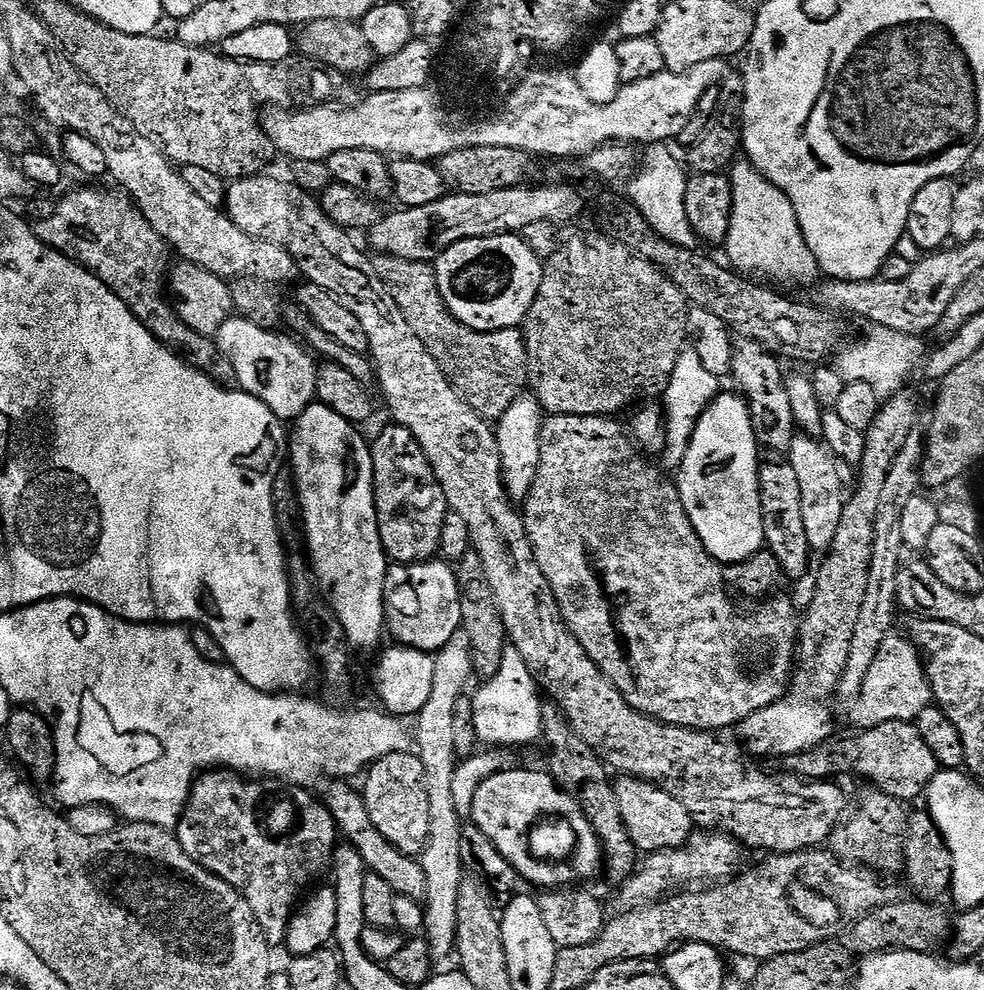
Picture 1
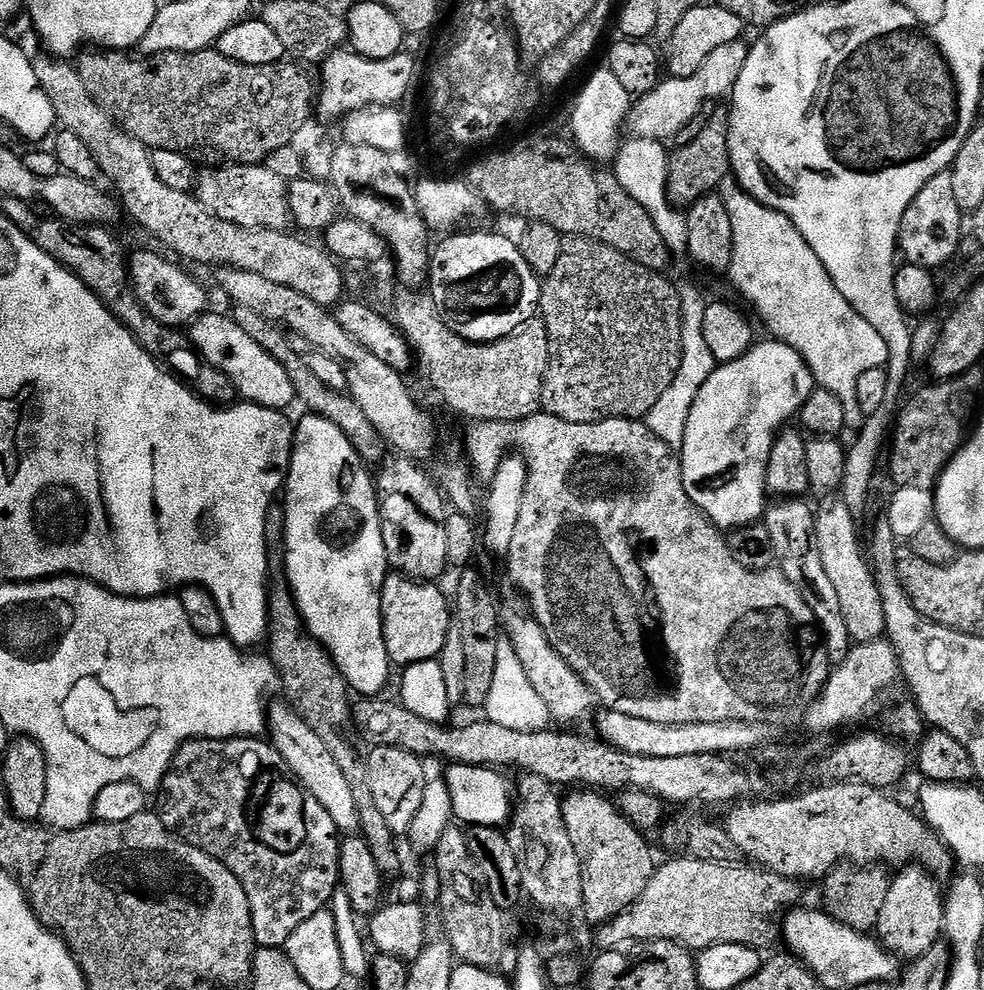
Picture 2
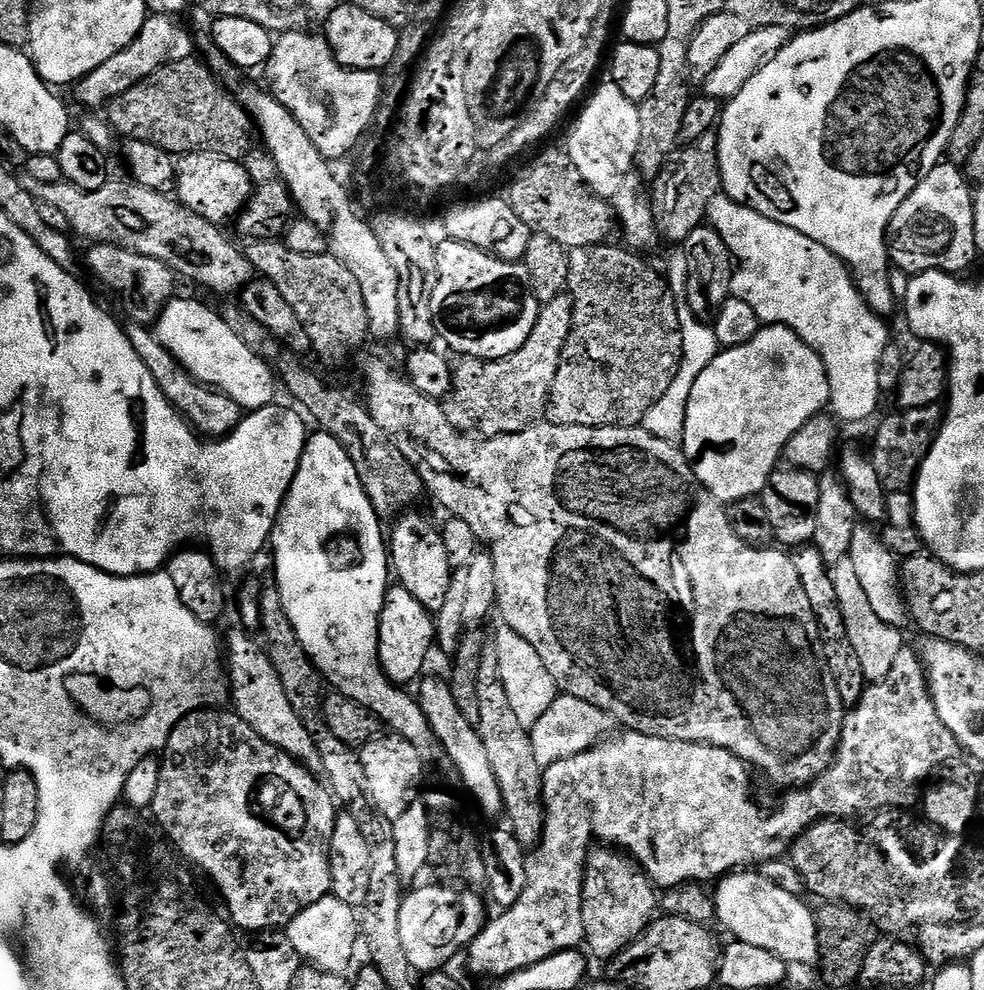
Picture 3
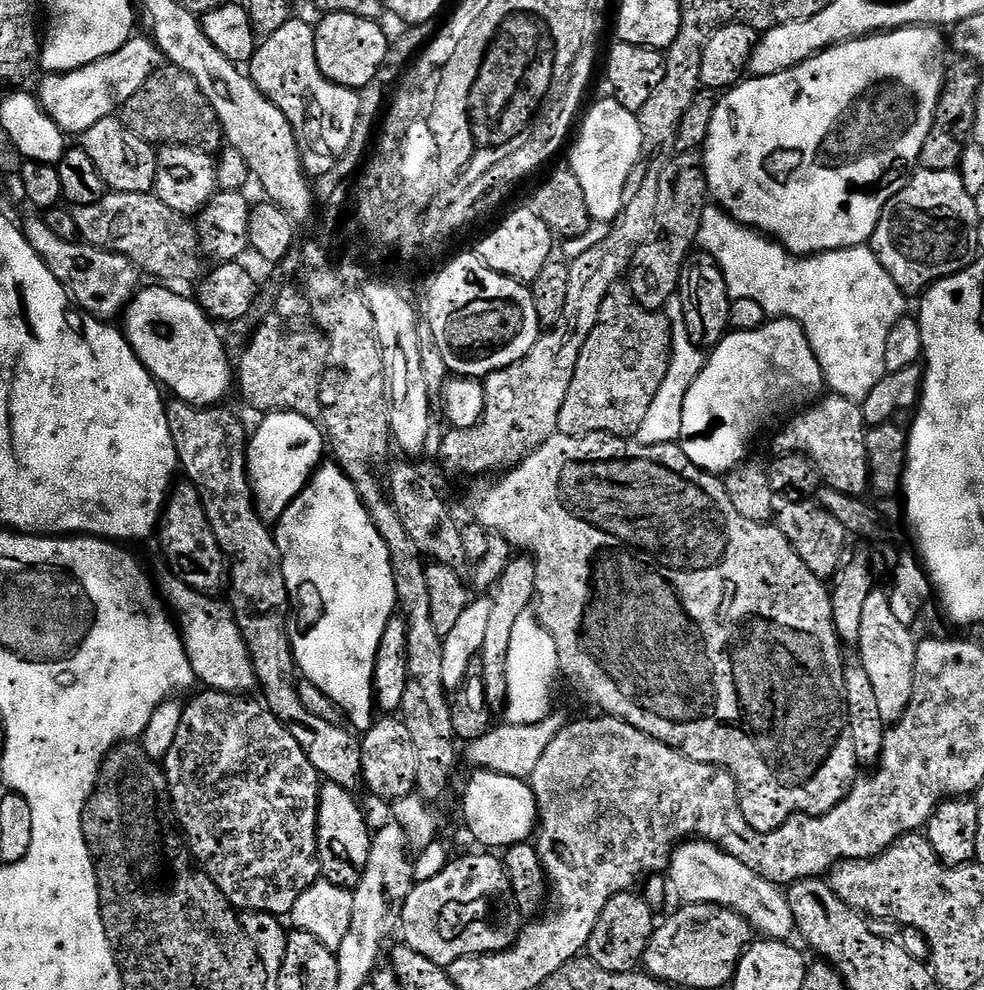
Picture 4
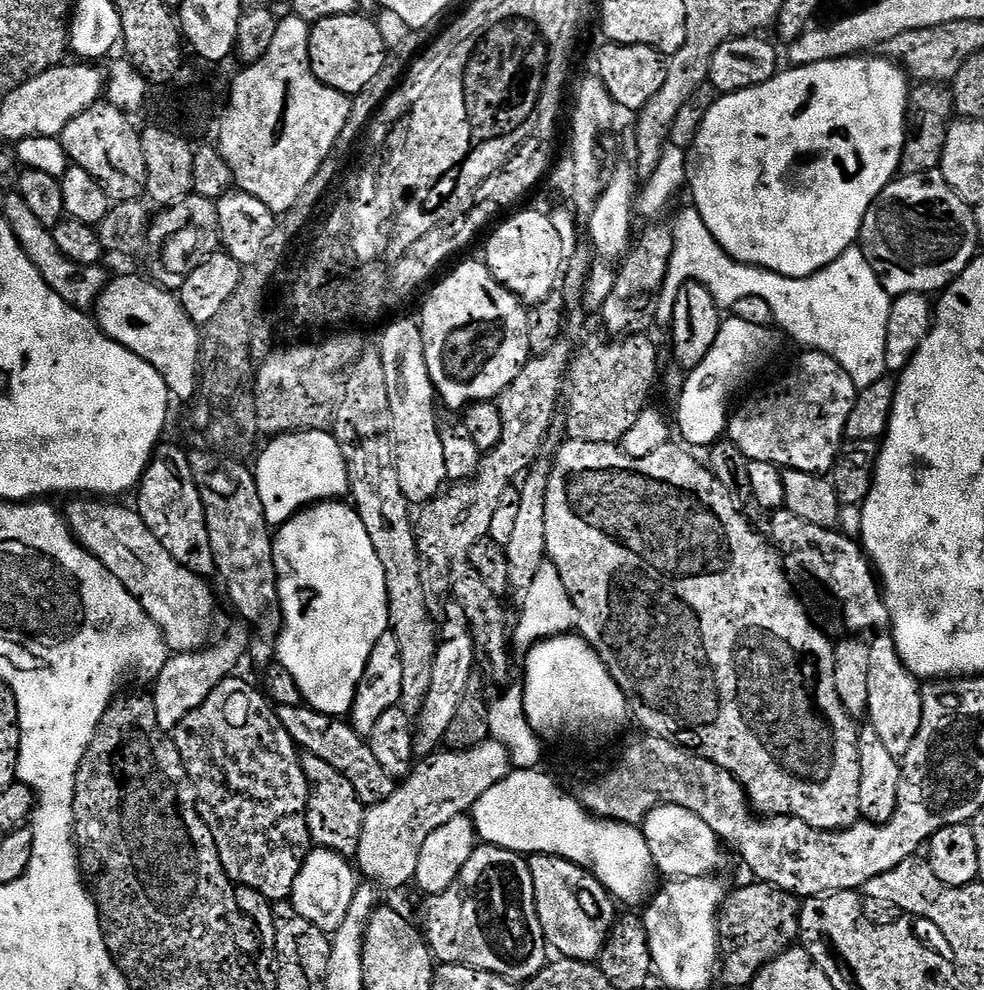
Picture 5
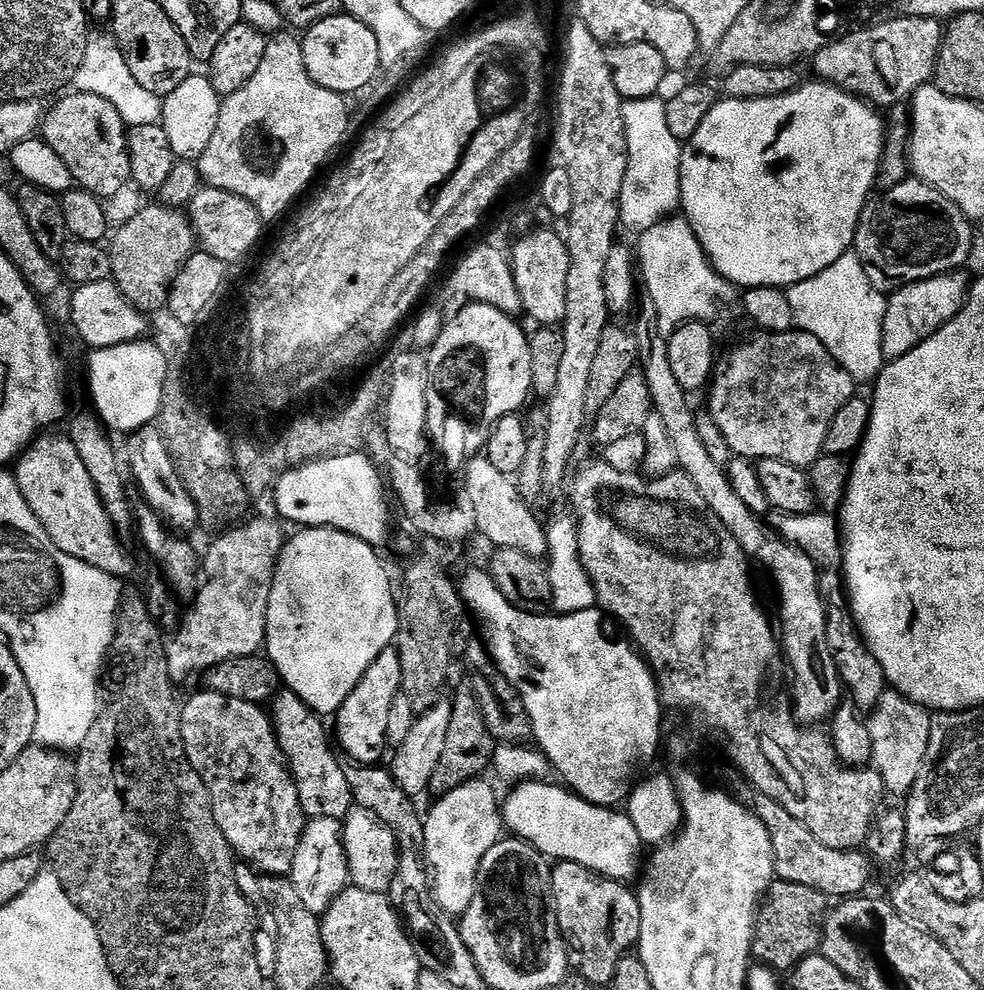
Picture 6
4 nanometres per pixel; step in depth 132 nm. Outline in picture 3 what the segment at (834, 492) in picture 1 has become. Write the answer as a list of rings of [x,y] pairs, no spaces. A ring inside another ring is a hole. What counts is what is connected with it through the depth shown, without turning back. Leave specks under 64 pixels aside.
[[[849,558],[840,560],[831,569],[832,580],[837,590],[838,604],[841,606],[842,618],[845,619],[846,633],[850,636],[851,645],[858,654],[862,671],[868,682],[875,682],[886,678],[890,674],[890,668],[894,666],[894,658],[898,658],[898,650],[906,646],[905,633],[899,628],[887,625],[874,614],[866,593],[862,590],[861,580],[858,579],[854,564]]]

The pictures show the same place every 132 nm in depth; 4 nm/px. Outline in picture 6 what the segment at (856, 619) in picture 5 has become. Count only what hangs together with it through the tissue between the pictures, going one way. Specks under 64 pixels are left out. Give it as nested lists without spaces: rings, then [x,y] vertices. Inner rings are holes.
[[[825,575],[820,581],[820,590],[824,594],[824,607],[828,610],[826,618],[826,646],[830,650],[830,658],[840,675],[840,682],[845,693],[850,695],[851,703],[860,709],[861,713],[868,714],[875,709],[880,695],[886,690],[886,681],[882,666],[874,658],[874,654],[864,643],[860,635],[856,620],[852,617],[852,610],[846,595],[845,585],[841,577]]]

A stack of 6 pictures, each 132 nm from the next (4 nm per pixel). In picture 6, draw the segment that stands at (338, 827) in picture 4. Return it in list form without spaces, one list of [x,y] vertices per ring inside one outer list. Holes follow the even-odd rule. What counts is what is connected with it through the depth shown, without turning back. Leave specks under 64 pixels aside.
[[[287,690],[277,691],[276,695],[272,697],[270,715],[272,728],[276,732],[278,746],[282,750],[284,761],[288,763],[288,769],[292,771],[292,777],[296,779],[298,798],[302,802],[302,810],[305,817],[314,820],[318,818],[334,818],[335,820],[343,821],[344,816],[354,806],[354,801],[350,794],[350,786],[346,782],[344,768],[336,762],[331,748],[328,746],[328,740],[330,744],[330,736],[329,733],[328,736],[324,733],[325,721],[317,713],[313,712],[311,708],[308,708],[306,702],[302,702],[302,698],[298,698],[298,694]]]

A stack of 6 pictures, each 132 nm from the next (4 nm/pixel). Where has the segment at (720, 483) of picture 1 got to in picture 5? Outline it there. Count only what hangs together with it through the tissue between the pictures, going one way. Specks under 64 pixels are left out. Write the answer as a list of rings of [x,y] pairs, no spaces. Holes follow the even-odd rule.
[[[729,315],[721,323],[710,354],[706,354],[700,365],[687,373],[678,392],[680,405],[676,408],[674,424],[680,427],[685,445],[704,450],[725,435],[730,415],[727,400],[759,370],[760,364],[775,354],[779,339],[781,337],[771,327],[750,326],[750,322],[742,322],[742,318],[734,315]]]

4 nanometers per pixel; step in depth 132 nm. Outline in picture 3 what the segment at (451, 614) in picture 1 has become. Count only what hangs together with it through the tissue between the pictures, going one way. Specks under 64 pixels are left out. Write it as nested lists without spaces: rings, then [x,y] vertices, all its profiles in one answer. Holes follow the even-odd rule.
[[[399,586],[389,587],[388,593],[384,596],[384,605],[382,606],[382,614],[378,622],[378,654],[380,655],[380,668],[388,676],[389,680],[397,686],[408,686],[408,683],[419,681],[424,668],[424,663],[428,660],[428,655],[434,652],[434,645],[437,643],[436,637],[436,621],[433,613],[426,610],[426,606],[422,606],[422,602],[418,602],[418,598],[414,598],[414,594],[410,594],[410,590]]]

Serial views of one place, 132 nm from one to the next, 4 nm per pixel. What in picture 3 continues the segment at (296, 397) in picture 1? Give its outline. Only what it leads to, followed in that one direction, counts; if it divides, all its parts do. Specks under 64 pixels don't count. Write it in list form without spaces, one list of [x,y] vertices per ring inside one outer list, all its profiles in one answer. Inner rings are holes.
[[[173,298],[154,325],[158,342],[178,358],[180,365],[196,380],[226,393],[245,410],[267,408],[273,403],[278,389],[278,376],[259,356],[257,349],[248,345],[226,326],[221,313],[207,308],[196,300]]]

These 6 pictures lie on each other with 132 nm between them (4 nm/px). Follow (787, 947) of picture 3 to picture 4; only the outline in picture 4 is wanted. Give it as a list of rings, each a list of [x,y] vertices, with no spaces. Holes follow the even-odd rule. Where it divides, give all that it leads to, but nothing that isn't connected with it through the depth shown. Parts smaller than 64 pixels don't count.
[[[689,838],[677,843],[676,850],[672,853],[672,862],[668,865],[666,872],[670,877],[671,891],[675,895],[677,892],[683,903],[717,904],[723,908],[729,908],[742,918],[746,918],[753,929],[764,938],[787,941],[791,937],[788,935],[793,935],[792,911],[788,905],[787,895],[777,885],[754,874],[754,870],[750,870],[750,866],[738,862],[738,858],[734,858],[717,844],[711,844],[708,840],[699,838]]]

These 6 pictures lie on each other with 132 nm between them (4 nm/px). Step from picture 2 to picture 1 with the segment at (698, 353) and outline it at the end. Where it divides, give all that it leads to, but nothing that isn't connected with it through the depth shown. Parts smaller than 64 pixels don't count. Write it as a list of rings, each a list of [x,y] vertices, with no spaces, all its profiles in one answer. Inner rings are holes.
[[[686,346],[678,354],[678,362],[674,366],[674,374],[670,378],[668,388],[662,393],[662,415],[664,417],[664,442],[662,464],[665,469],[678,470],[686,458],[686,450],[690,450],[690,442],[694,438],[694,430],[698,426],[698,418],[712,405],[712,401],[722,391],[721,377],[710,374],[706,366],[702,366],[702,358],[691,346]]]

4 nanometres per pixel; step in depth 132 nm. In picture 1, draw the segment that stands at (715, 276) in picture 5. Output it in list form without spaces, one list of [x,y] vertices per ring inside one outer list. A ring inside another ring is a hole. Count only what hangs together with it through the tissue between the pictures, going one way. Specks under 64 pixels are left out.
[[[746,158],[737,159],[731,165],[730,179],[732,217],[726,241],[727,263],[741,274],[751,274],[768,282],[781,280],[784,284],[804,284],[807,280],[815,281],[818,276],[816,259],[810,246],[806,246],[790,198],[786,198],[786,194],[782,194],[782,190],[771,184]],[[877,324],[871,325],[867,330],[869,332],[861,340],[843,345],[842,351],[835,357],[834,364],[844,375],[845,381],[866,382],[874,386],[880,397],[887,398],[901,391],[907,385],[904,383],[911,378],[912,371],[921,367],[926,356],[925,341],[919,336],[898,334],[898,330],[890,330]]]

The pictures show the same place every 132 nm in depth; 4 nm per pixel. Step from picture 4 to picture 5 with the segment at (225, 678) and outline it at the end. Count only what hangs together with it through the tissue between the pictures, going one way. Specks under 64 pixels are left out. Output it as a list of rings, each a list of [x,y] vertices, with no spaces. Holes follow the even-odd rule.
[[[72,498],[69,500],[72,501],[68,504],[66,519],[68,521],[68,528],[72,532],[72,535],[75,536],[76,541],[78,541],[90,555],[94,558],[98,558],[98,562],[102,562],[102,566],[107,572],[114,578],[118,578],[118,582],[122,582],[122,586],[126,586],[126,590],[130,590],[130,594],[134,594],[134,598],[142,606],[142,610],[145,614],[159,626],[160,632],[164,635],[164,641],[168,643],[169,649],[171,649],[173,653],[179,654],[182,652],[199,652],[200,649],[209,647],[210,641],[213,639],[212,627],[216,624],[216,596],[212,593],[211,586],[207,584],[209,581],[198,573],[191,572],[186,566],[180,565],[179,562],[174,559],[173,555],[166,550],[166,547],[158,542],[158,538],[154,536],[153,531],[143,522],[135,507],[129,506],[129,508],[123,508],[120,502],[109,502],[104,498]]]

